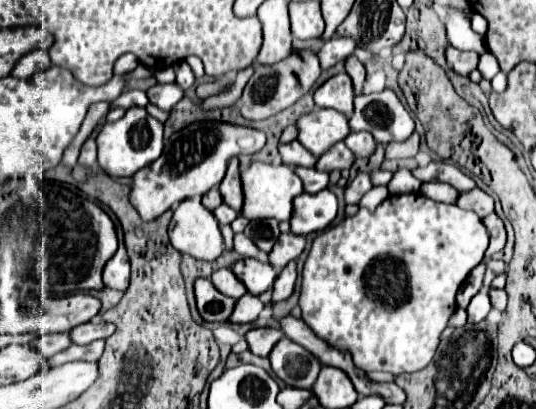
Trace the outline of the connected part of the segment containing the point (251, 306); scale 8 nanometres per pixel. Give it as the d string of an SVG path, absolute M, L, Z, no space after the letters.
M245 294L245 296L241 296L241 300L237 300L237 306L235 306L229 322L239 322L239 324L243 324L243 322L255 322L257 316L259 316L259 312L263 310L263 306L265 304L261 302L259 296Z

